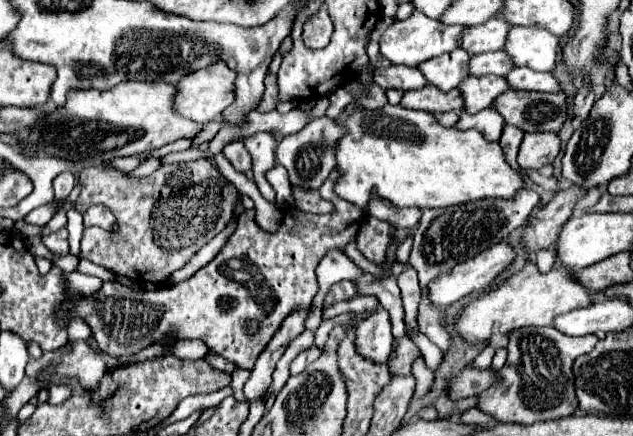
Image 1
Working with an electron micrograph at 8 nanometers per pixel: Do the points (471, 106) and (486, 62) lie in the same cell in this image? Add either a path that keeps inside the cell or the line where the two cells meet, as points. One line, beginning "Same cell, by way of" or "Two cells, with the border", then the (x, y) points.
Two cells, with the border (468, 76), (482, 77), (485, 75), (496, 75), (497, 77), (505, 77)

